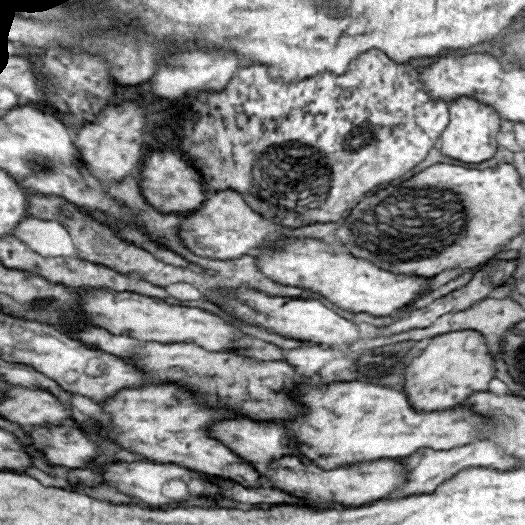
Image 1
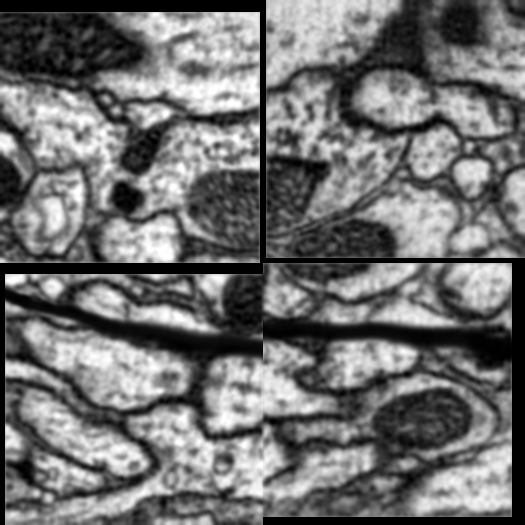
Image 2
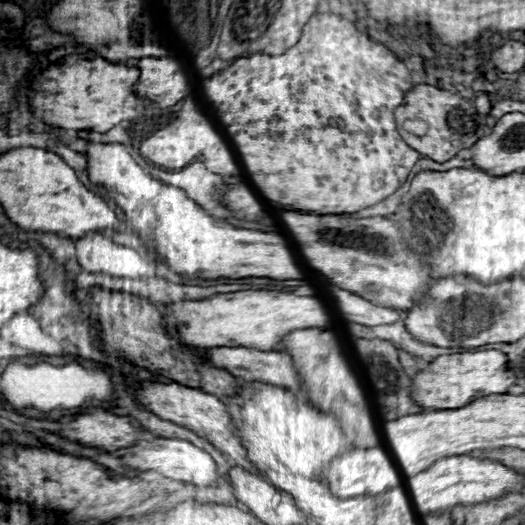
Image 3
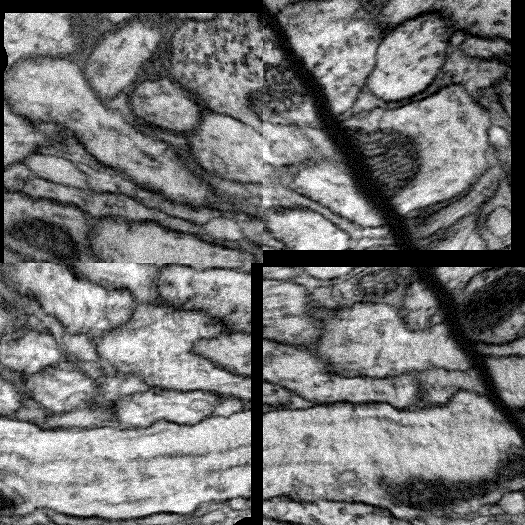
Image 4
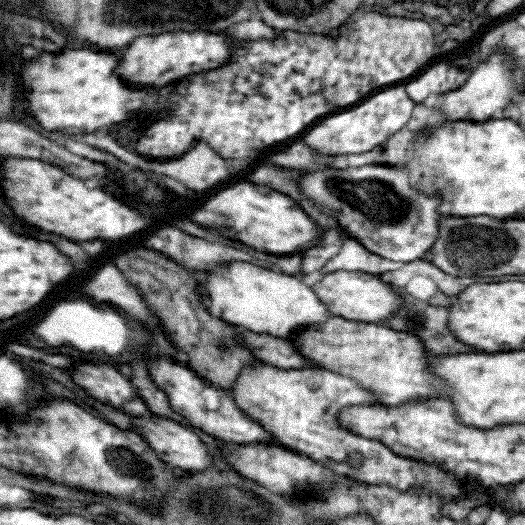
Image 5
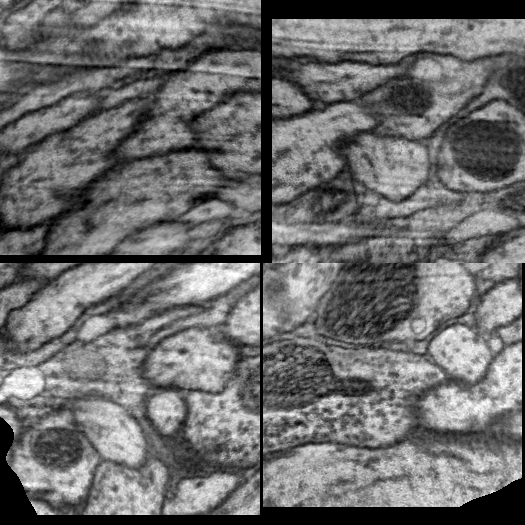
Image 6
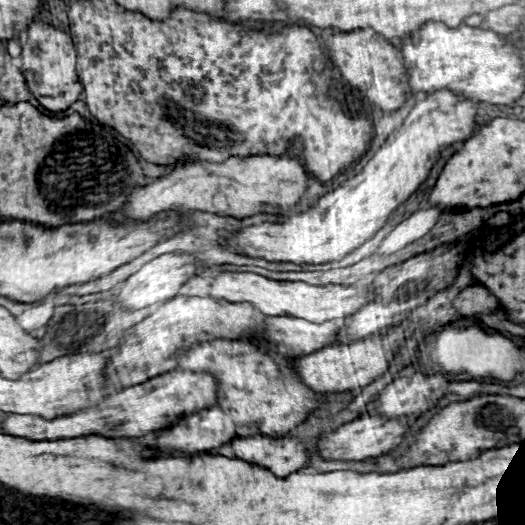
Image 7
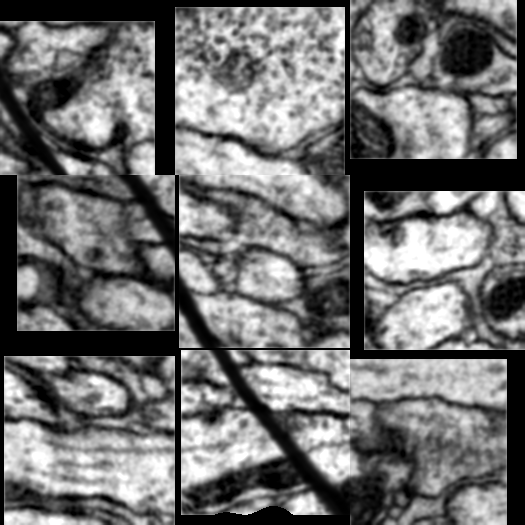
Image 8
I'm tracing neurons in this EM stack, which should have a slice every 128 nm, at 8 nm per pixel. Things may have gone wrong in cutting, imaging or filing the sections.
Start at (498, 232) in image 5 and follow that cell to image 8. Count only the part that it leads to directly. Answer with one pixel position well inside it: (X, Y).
(419, 248)

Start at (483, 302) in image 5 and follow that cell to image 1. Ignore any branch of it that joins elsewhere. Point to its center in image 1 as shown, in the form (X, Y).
(447, 373)

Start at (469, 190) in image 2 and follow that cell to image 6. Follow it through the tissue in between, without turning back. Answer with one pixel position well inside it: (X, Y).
(505, 301)

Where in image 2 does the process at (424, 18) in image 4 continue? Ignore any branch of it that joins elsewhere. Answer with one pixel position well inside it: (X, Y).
(433, 151)

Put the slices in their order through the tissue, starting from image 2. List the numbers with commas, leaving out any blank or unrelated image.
2, 6, 1, 4, 7, 8, 3, 5

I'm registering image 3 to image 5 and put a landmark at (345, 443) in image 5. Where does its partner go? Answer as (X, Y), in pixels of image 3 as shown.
(350, 503)

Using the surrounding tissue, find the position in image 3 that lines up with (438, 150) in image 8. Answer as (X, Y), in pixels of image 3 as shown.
(497, 231)

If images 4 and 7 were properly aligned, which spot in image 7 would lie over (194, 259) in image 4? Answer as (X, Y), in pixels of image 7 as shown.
(288, 298)

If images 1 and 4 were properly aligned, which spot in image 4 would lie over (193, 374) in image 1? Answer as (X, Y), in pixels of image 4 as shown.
(159, 297)

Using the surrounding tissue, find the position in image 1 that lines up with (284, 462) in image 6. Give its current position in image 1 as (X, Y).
(266, 64)

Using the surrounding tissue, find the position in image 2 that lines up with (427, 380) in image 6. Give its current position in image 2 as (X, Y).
(396, 137)

